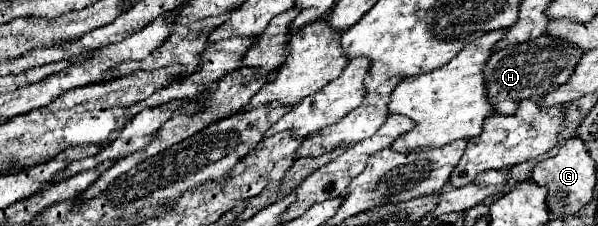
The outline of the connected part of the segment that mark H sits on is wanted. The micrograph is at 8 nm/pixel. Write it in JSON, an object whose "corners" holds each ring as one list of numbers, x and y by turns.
{"corners":[[542,34,540,38,522,42,518,46,496,50,484,68,484,78,488,94,494,102,494,110,502,114,514,114,522,100,540,100,550,90,556,90,562,86,562,82,568,82,582,54,582,48,570,46,570,42,562,42,562,38,554,38,550,34]]}

